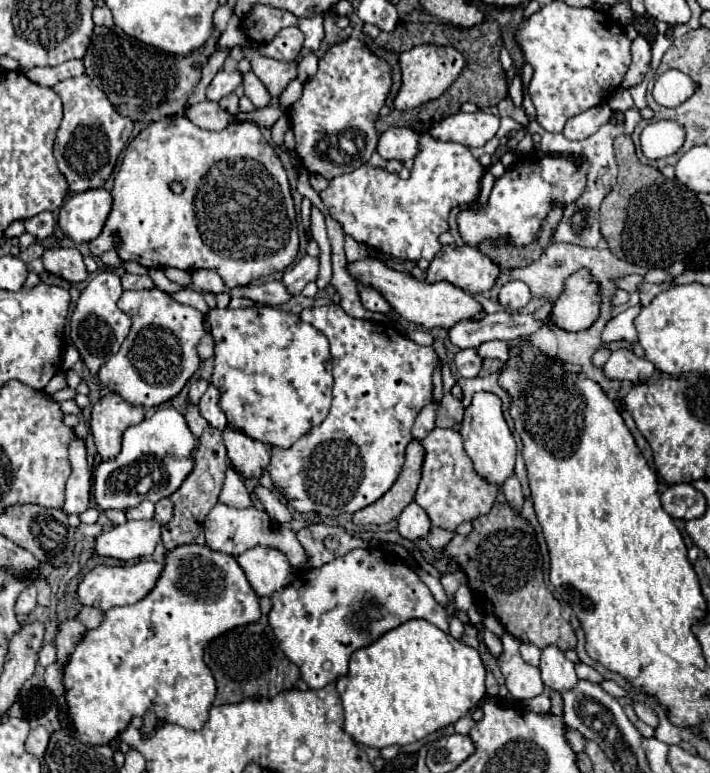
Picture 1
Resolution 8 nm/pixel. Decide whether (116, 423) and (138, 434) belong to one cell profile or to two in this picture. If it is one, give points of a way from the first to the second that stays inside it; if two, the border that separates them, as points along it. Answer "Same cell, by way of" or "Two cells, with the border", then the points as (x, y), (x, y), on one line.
Two cells, with the border (103, 460), (115, 459), (122, 449), (123, 433), (129, 427), (138, 425), (146, 418)

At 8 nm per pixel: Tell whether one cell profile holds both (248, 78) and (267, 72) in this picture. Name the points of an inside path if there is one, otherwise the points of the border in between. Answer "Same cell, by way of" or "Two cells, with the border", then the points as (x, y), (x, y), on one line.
Two cells, with the border (252, 70), (267, 86), (272, 97)

